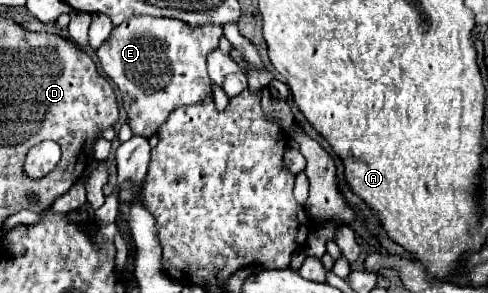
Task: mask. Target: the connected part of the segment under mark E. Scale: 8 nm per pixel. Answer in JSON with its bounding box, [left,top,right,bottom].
[98,16,222,138]

